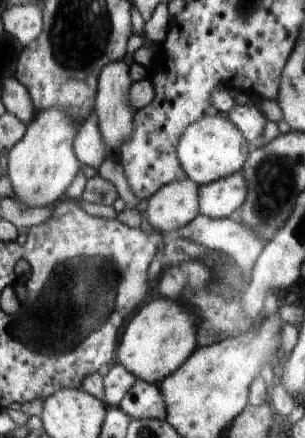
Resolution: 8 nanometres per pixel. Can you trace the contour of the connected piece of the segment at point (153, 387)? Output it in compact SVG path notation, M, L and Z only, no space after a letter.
M137 380L135 386L125 394L121 408L133 420L163 420L163 422L169 420L167 402L163 398L159 384Z

